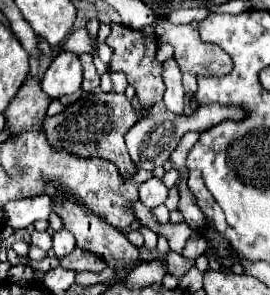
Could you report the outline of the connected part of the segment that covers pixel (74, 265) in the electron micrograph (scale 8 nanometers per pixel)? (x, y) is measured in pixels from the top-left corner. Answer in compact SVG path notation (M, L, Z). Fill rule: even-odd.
M75 248L71 254L59 258L59 264L63 268L71 268L75 272L83 272L83 270L87 270L87 272L101 272L107 266L101 258L97 258L91 252L85 252L81 248Z

